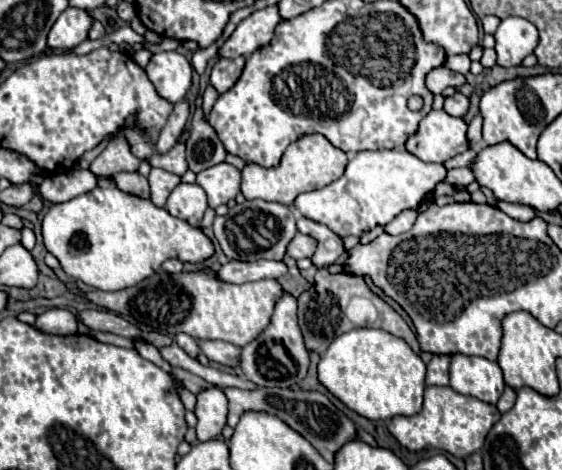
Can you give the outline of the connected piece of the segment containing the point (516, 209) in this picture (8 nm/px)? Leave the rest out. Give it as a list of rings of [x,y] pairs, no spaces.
[[[498,202],[498,208],[502,212],[506,212],[510,218],[518,220],[518,222],[530,222],[536,218],[536,210],[534,208],[524,208],[520,204],[504,204],[504,202]]]

